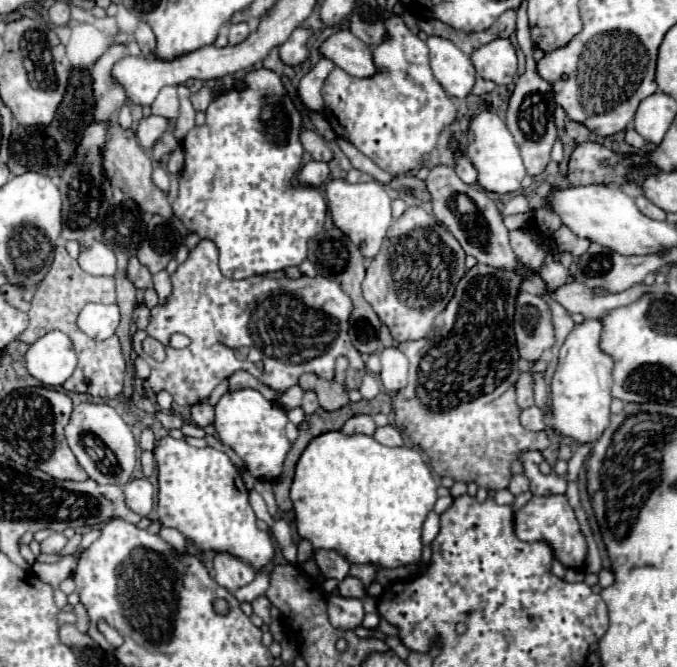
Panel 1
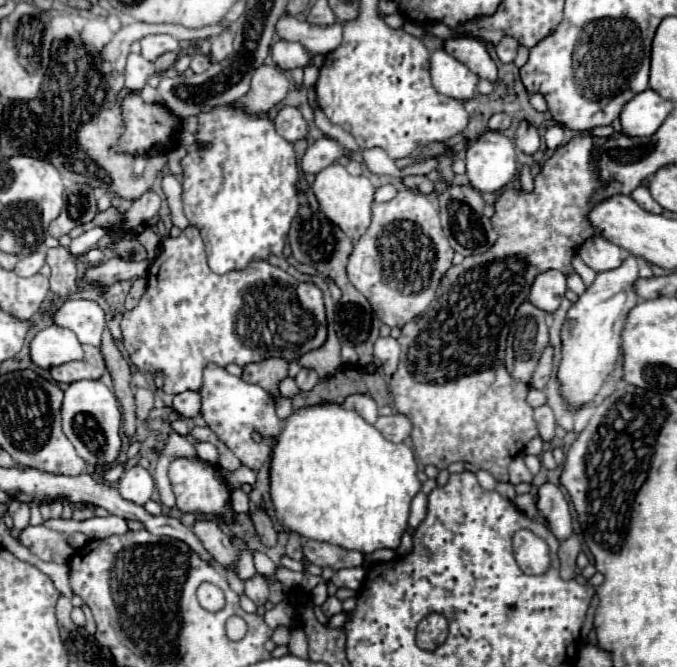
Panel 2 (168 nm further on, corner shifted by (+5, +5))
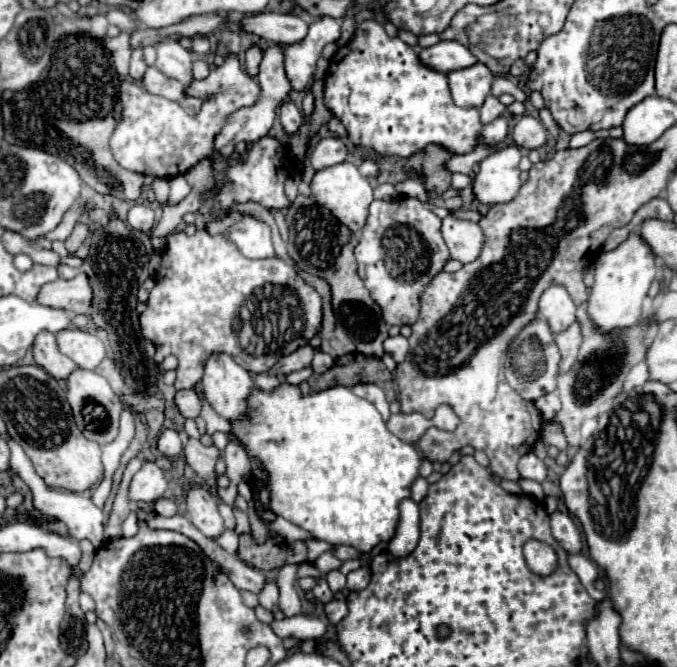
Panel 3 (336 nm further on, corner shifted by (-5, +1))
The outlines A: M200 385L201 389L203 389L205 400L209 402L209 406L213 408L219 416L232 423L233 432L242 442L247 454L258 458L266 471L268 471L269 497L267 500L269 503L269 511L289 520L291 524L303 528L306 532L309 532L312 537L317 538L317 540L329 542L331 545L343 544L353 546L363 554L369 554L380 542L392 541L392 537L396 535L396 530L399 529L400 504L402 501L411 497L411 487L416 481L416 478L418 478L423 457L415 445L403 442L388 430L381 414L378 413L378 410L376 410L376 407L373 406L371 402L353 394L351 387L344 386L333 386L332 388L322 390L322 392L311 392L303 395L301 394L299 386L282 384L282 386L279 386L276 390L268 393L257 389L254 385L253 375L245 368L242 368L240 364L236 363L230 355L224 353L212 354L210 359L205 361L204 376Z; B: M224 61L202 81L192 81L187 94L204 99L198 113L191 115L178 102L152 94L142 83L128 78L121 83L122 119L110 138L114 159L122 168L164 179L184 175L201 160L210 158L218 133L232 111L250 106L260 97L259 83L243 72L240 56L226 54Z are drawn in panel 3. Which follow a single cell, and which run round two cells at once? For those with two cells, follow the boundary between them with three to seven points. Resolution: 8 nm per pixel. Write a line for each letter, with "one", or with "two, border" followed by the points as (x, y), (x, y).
A: two, border (256, 388), (247, 400), (248, 413), (246, 416), (232, 423)
B: one

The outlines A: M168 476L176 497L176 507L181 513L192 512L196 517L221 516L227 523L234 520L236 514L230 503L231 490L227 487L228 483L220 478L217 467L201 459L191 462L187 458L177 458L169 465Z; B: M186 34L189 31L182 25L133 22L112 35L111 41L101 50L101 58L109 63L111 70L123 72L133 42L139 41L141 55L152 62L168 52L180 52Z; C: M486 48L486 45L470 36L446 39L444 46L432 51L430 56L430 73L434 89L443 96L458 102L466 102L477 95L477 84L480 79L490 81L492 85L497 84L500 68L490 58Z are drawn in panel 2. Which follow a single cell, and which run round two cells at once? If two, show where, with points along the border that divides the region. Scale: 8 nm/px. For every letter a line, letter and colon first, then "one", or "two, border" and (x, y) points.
A: one
B: two, border (139, 41), (148, 34), (168, 33), (182, 42)
C: two, border (442, 48), (462, 62), (481, 78)

